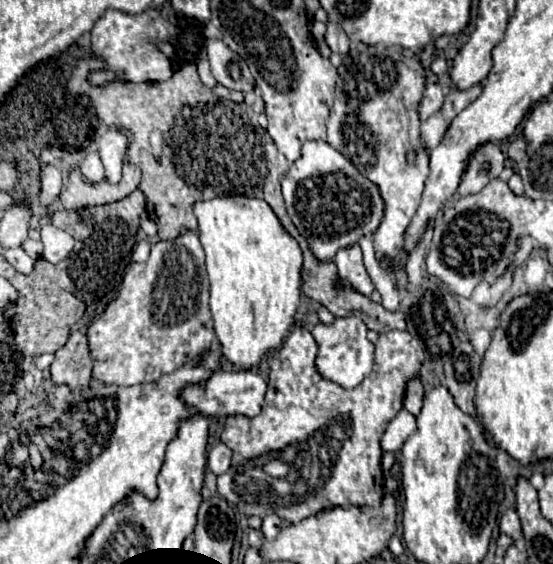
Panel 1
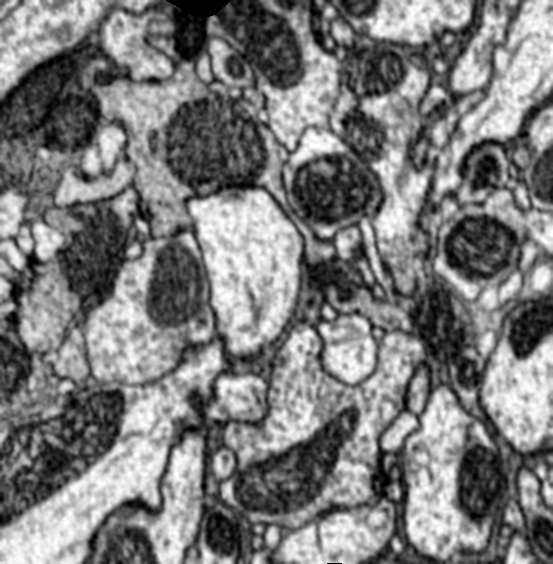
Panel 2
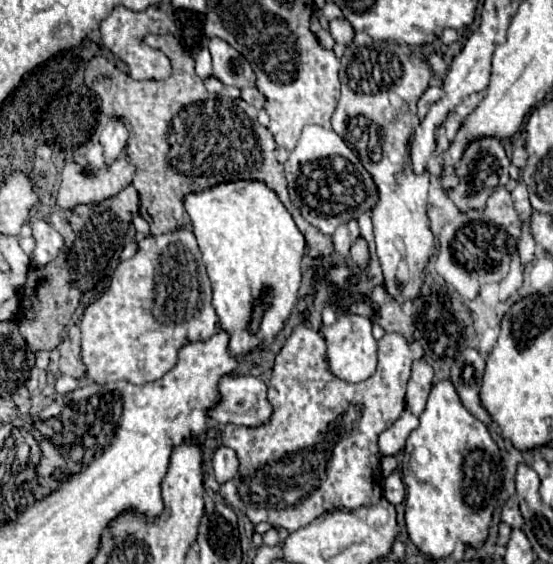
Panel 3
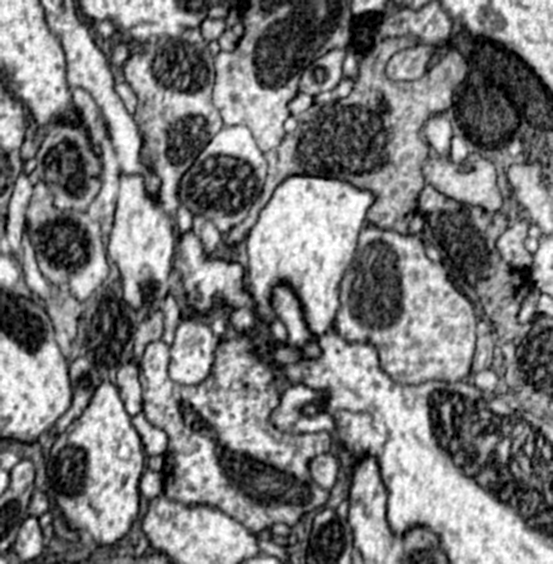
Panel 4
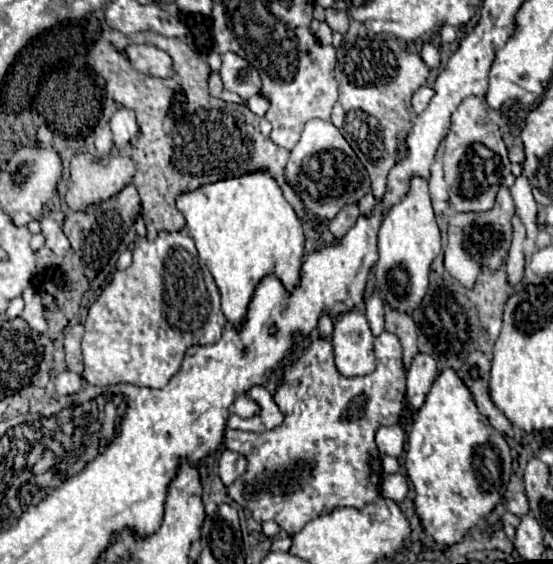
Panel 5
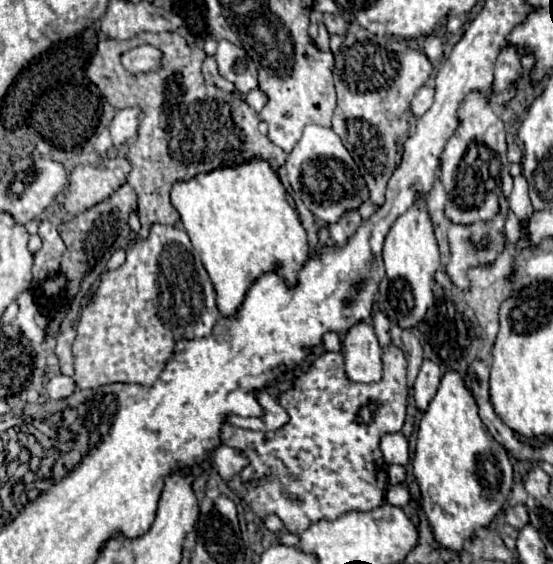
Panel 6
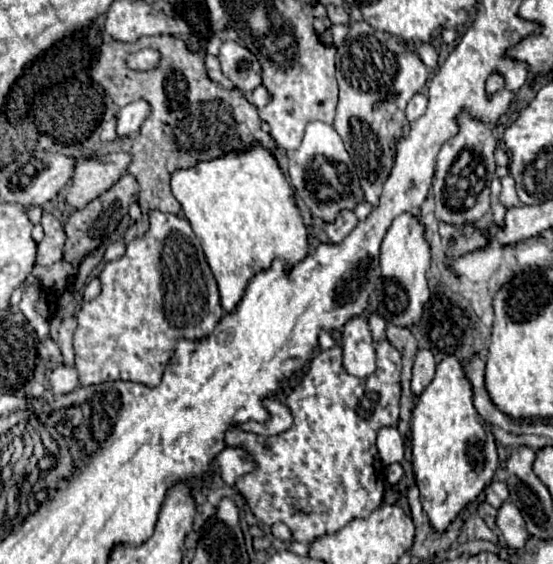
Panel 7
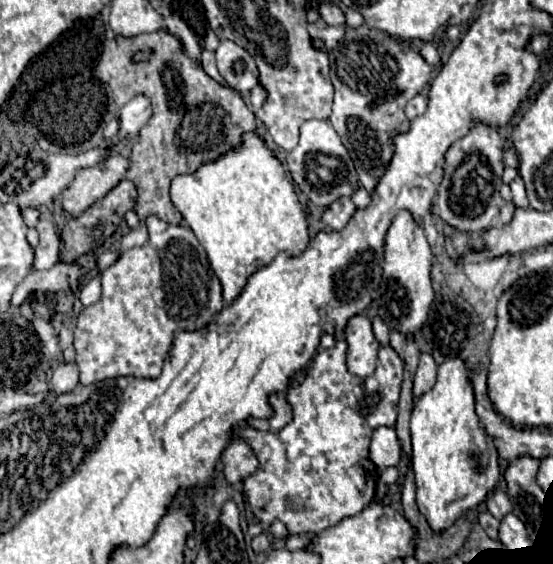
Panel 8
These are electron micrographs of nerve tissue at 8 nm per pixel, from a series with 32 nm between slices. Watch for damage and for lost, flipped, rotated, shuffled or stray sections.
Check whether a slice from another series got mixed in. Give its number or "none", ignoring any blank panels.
none

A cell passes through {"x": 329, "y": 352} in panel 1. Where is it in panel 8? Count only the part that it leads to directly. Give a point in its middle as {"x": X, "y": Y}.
{"x": 363, "y": 346}

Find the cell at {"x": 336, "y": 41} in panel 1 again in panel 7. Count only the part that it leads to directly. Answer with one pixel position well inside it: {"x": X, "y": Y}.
{"x": 337, "y": 14}

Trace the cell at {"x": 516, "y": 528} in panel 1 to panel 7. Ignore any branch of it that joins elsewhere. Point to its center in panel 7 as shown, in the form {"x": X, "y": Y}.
{"x": 497, "y": 495}

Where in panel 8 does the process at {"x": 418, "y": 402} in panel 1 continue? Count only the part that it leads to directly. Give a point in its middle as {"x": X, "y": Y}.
{"x": 424, "y": 380}

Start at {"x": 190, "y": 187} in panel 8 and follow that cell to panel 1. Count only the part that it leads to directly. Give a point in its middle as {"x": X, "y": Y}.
{"x": 254, "y": 263}

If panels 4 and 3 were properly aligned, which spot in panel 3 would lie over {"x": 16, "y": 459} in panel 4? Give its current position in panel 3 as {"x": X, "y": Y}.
{"x": 533, "y": 463}

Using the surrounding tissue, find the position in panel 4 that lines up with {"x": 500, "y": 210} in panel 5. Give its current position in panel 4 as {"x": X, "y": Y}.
{"x": 44, "y": 212}

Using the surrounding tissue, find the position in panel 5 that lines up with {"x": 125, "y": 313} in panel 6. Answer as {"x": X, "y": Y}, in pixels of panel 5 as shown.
{"x": 133, "y": 313}

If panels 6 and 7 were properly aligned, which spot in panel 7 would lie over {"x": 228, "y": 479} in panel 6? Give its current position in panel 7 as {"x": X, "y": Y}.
{"x": 229, "y": 483}

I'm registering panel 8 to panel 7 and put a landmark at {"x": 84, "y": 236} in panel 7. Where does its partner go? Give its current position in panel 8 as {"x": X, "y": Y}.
{"x": 80, "y": 242}

